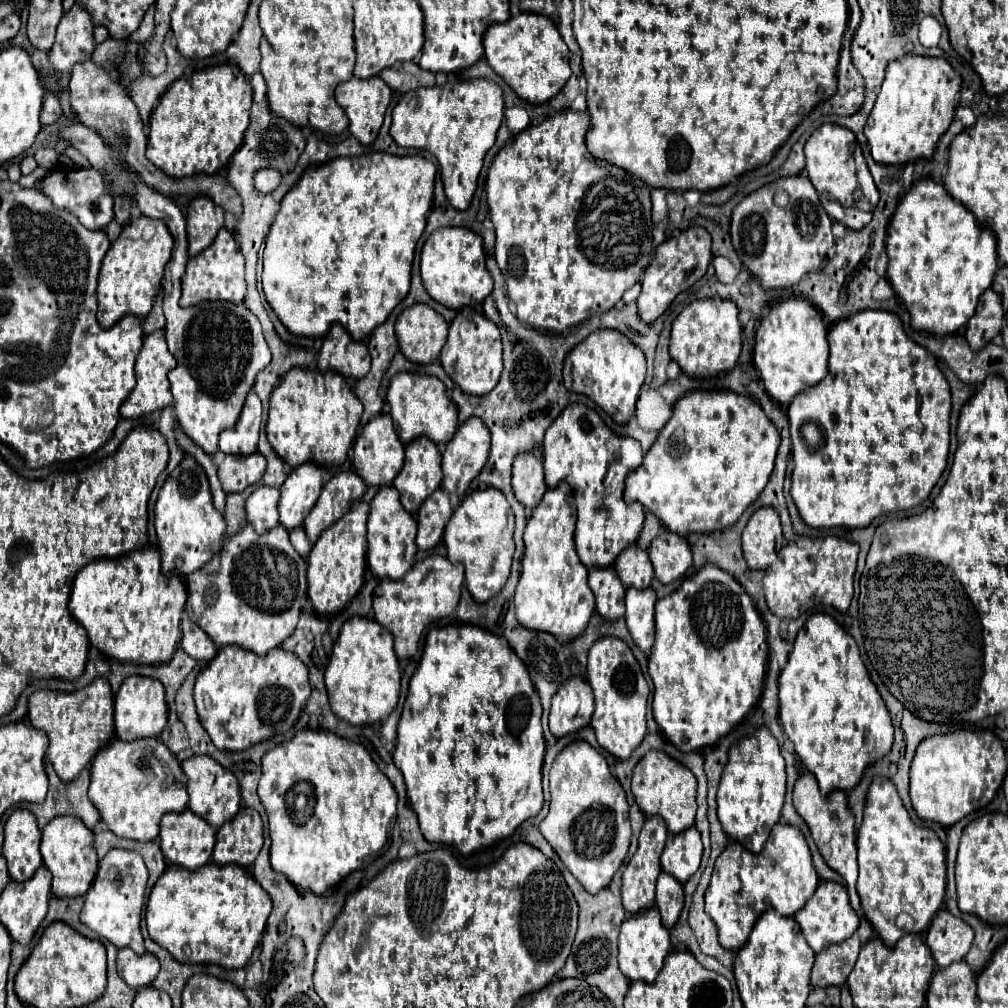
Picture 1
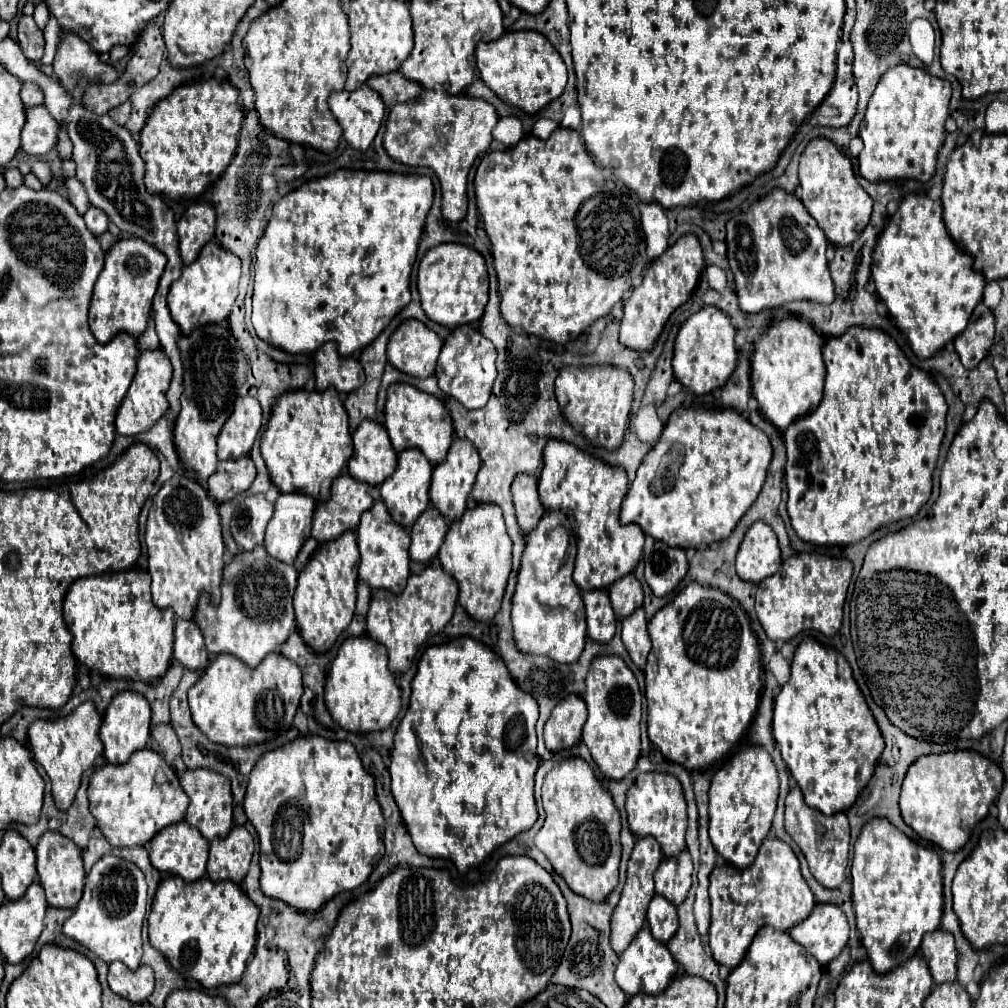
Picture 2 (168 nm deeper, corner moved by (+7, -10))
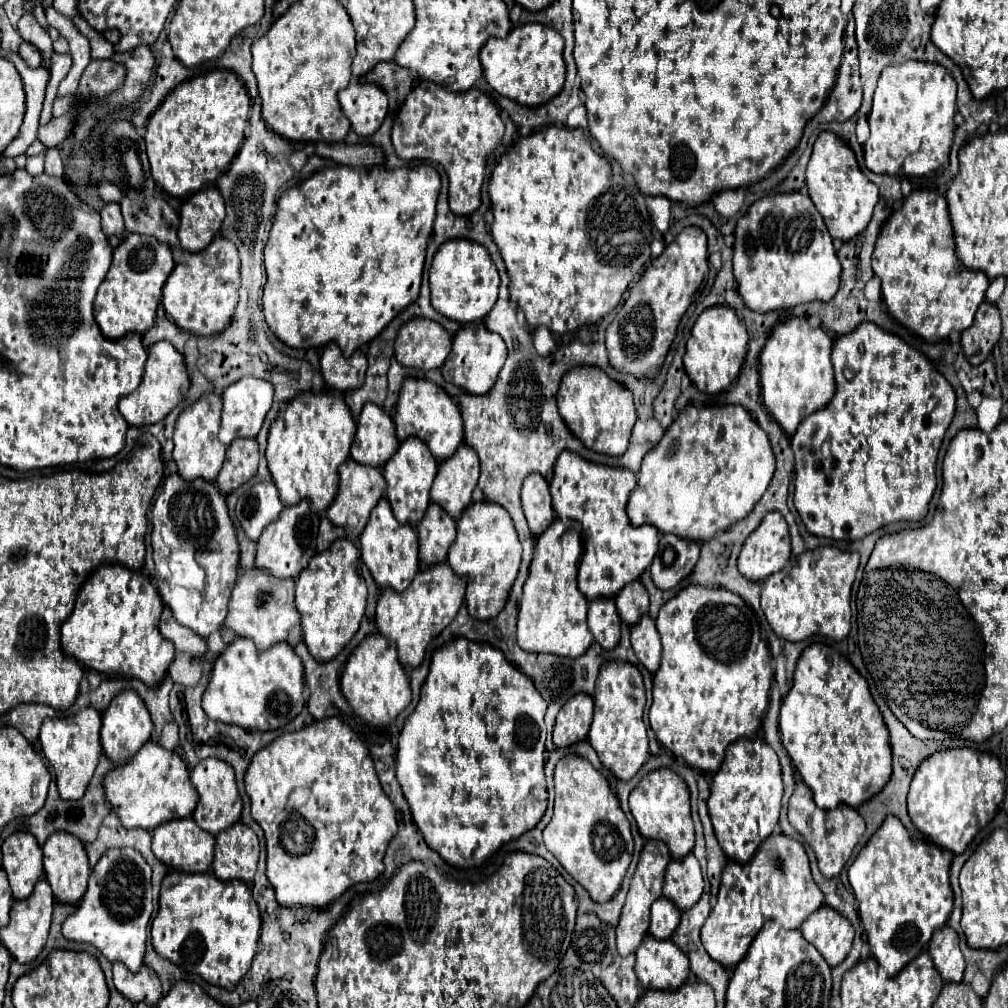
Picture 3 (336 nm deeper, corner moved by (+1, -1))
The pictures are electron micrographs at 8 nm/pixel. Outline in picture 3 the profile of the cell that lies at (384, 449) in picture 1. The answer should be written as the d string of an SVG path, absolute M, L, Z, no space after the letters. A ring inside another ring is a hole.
M366 403L358 417L356 439L350 449L350 457L356 463L370 467L382 467L390 455L398 449L398 439L394 433L394 421L378 405Z

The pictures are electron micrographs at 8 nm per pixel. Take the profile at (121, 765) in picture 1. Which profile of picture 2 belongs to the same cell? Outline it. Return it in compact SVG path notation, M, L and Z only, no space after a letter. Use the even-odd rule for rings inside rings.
M150 748L136 750L126 764L98 768L90 778L88 798L90 812L112 846L144 846L160 828L182 822L190 804L172 766Z

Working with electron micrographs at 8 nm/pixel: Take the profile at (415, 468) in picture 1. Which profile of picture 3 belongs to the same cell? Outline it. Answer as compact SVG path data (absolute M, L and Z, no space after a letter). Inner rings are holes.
M406 439L400 443L398 451L394 453L394 457L384 465L384 477L388 483L388 491L386 497L392 505L394 517L402 523L402 525L412 525L416 527L430 503L430 487L432 481L438 472L438 462L432 457L430 449L426 447L426 443L422 443L422 439Z

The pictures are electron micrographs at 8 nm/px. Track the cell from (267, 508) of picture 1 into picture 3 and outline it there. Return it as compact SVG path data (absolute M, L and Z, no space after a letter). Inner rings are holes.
M262 481L252 485L236 505L236 519L240 521L244 533L252 539L258 541L262 531L266 529L268 523L278 519L280 511L284 509L278 489L272 481Z

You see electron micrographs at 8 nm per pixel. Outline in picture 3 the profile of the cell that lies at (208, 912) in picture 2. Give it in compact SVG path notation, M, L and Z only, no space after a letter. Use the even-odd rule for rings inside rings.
M170 871L160 887L160 907L152 923L152 945L158 955L188 967L212 985L232 991L250 971L260 939L260 911L246 883L220 881L214 875Z

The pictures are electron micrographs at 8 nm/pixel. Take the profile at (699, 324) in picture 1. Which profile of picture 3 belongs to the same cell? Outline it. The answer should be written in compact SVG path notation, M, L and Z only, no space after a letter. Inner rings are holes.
M714 305L704 309L692 327L690 339L686 343L684 369L700 391L720 393L740 373L746 351L748 351L748 331L744 323L738 319L736 311L728 305Z

